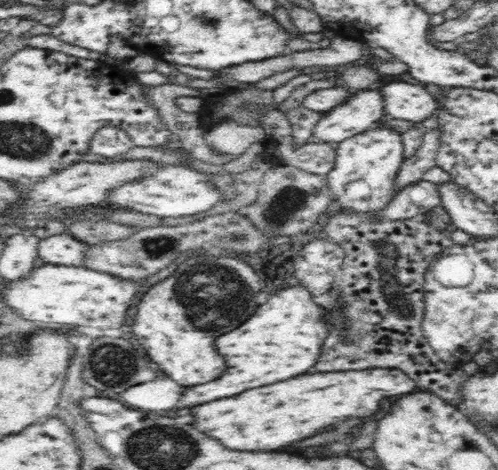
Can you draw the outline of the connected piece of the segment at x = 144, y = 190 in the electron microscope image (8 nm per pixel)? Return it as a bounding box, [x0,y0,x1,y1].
[110,165,223,218]

